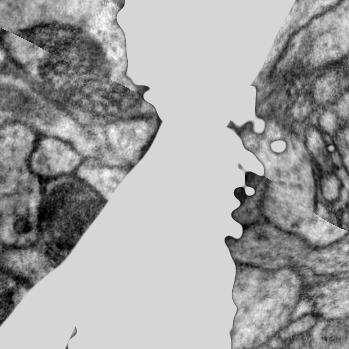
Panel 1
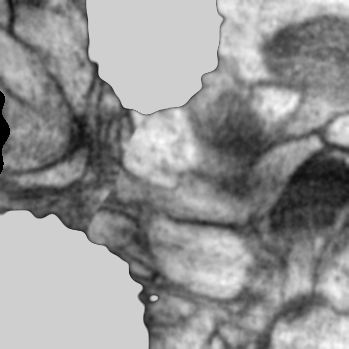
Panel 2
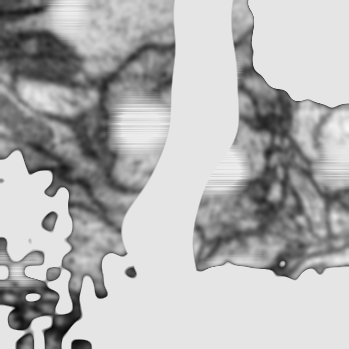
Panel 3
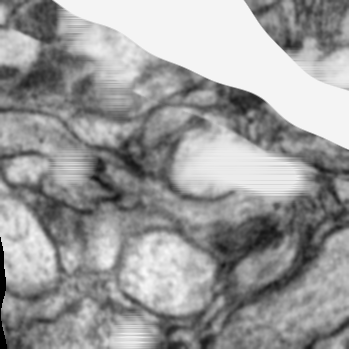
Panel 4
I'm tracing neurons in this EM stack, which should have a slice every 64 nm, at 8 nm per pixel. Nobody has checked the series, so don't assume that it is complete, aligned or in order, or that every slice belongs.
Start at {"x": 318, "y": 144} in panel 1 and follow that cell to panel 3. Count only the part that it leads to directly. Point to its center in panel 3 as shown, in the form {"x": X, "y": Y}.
{"x": 314, "y": 203}

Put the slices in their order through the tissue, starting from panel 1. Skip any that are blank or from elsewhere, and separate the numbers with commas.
1, 2, 3, 4

